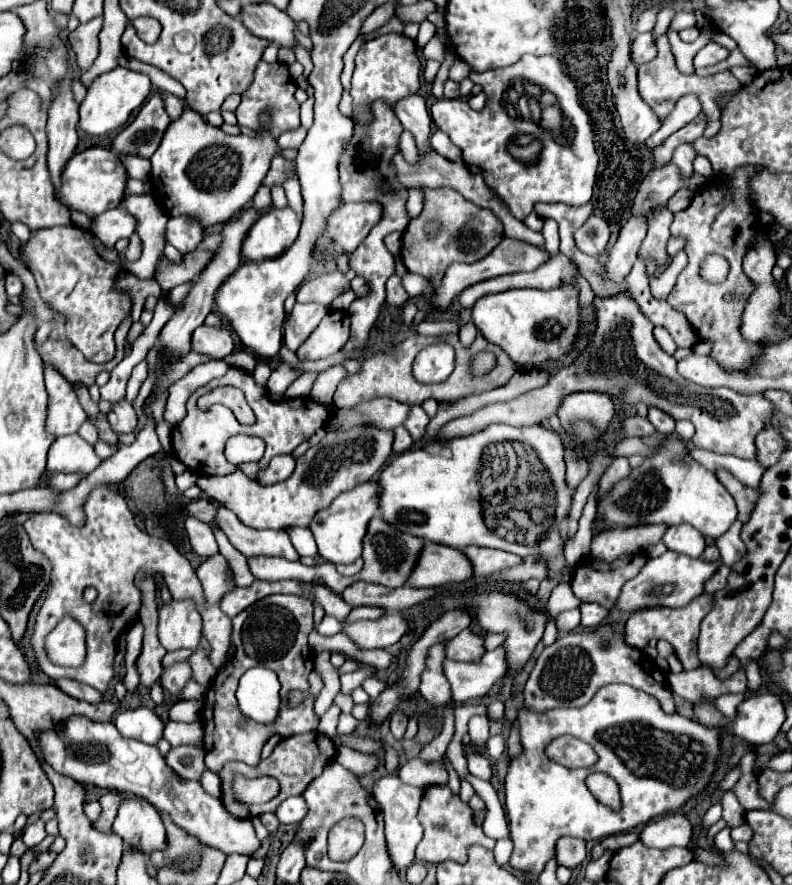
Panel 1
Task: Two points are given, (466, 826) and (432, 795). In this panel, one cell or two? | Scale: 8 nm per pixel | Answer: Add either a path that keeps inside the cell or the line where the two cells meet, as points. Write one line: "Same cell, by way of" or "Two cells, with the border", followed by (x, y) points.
Same cell, by way of (461, 822)

